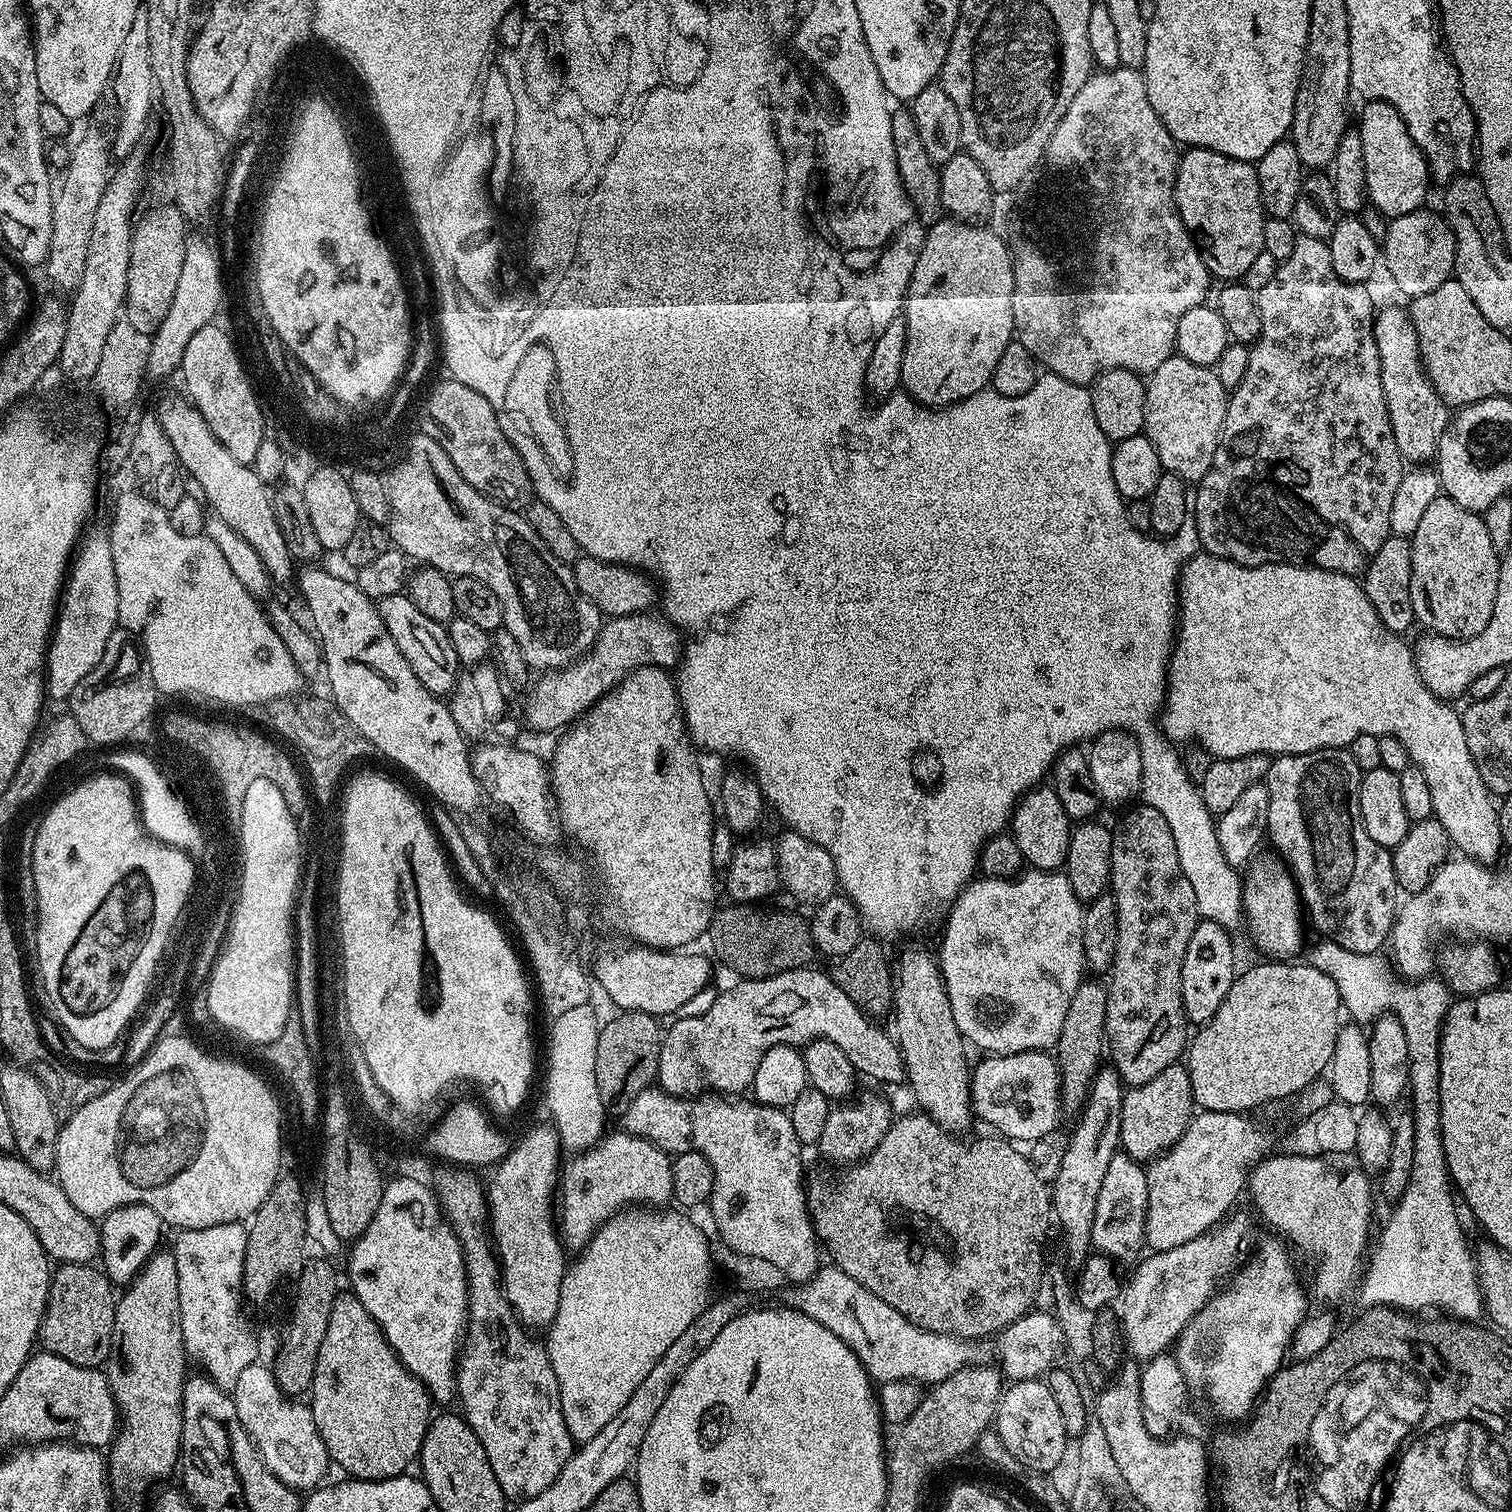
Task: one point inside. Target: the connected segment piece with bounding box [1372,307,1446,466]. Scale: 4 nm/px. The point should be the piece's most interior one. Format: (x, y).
(1414, 407)

